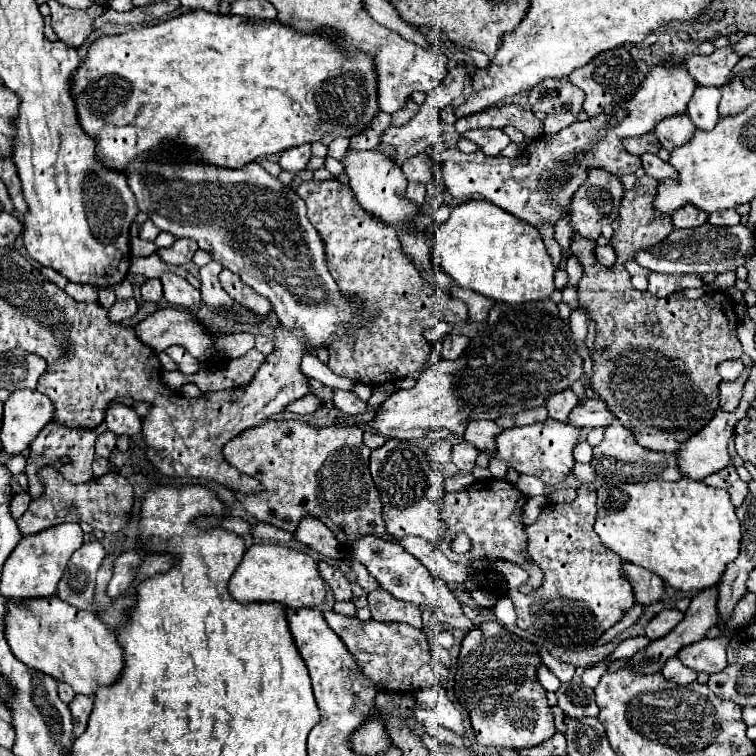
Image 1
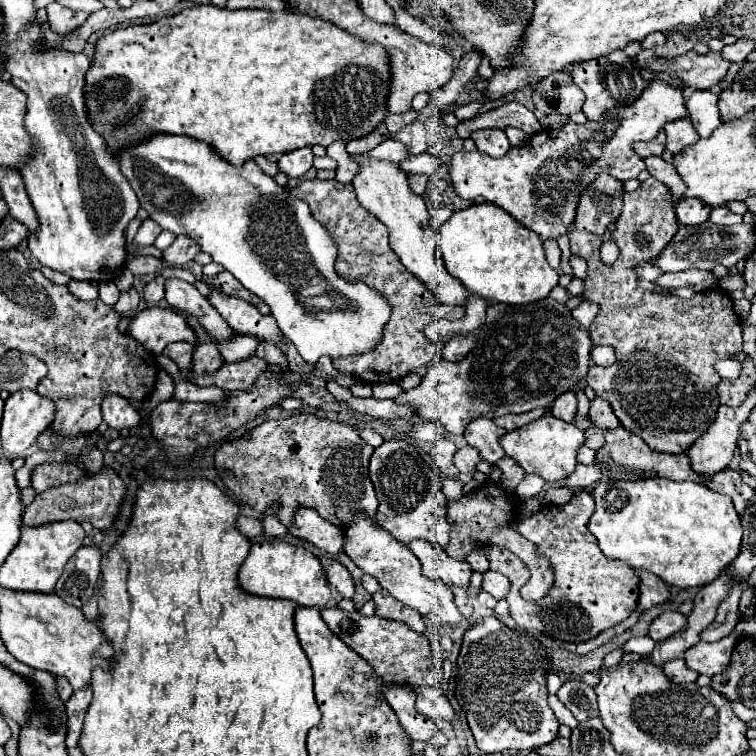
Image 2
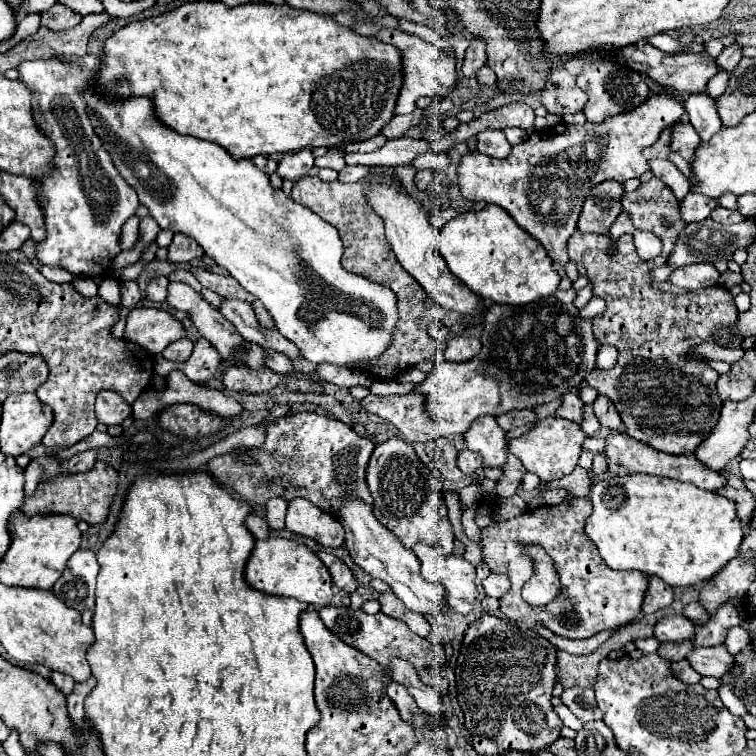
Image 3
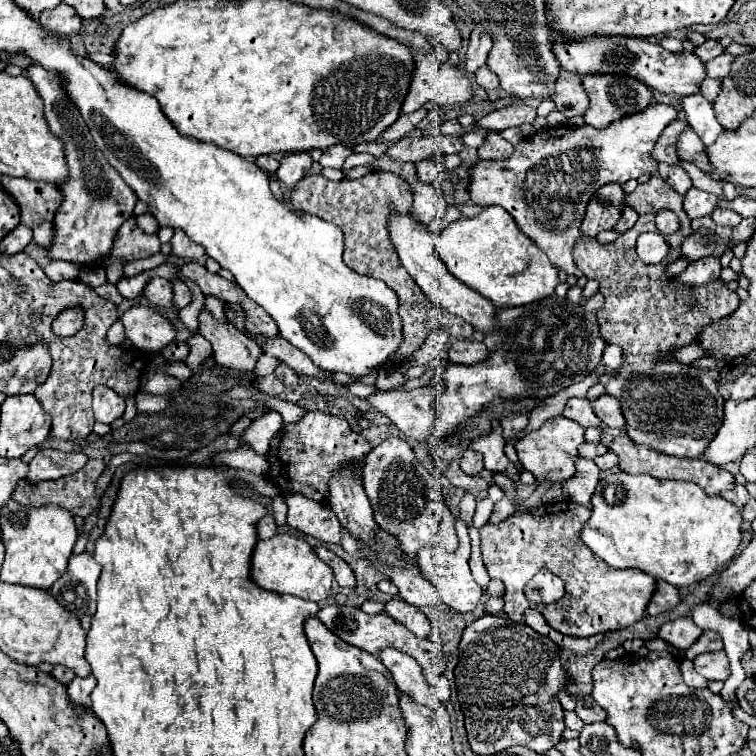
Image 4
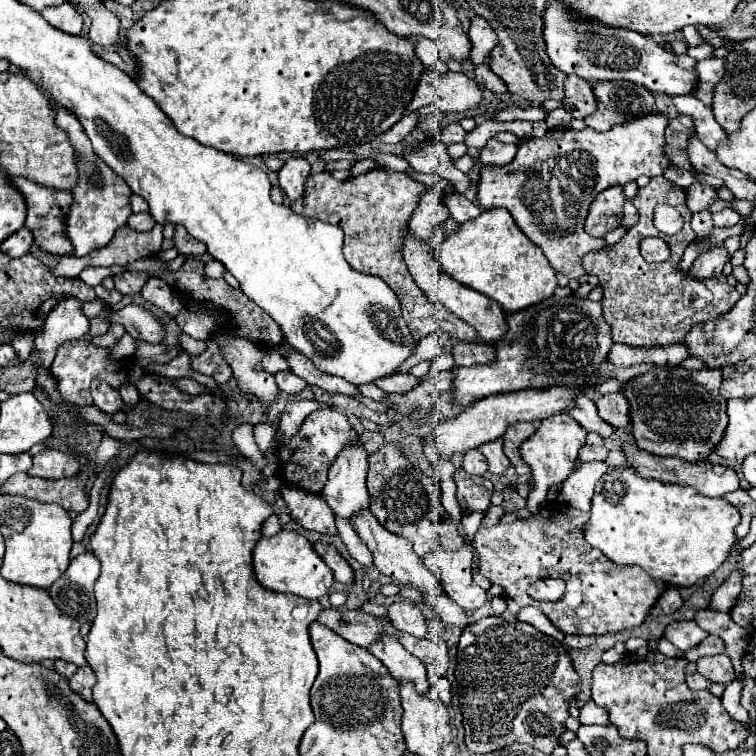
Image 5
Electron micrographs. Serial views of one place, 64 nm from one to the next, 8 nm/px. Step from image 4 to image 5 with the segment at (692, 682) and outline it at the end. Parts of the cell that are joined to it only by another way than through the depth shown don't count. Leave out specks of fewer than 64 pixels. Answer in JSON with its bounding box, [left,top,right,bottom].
[686,662,710,690]

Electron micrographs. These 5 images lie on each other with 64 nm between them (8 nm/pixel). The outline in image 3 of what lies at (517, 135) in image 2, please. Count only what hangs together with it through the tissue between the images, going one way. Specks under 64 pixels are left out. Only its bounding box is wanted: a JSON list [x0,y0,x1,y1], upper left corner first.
[504,128,528,146]

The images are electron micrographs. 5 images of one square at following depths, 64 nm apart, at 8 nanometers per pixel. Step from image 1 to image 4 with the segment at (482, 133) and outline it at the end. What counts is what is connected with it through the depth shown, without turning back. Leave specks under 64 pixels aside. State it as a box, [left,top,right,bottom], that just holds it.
[478,132,512,160]

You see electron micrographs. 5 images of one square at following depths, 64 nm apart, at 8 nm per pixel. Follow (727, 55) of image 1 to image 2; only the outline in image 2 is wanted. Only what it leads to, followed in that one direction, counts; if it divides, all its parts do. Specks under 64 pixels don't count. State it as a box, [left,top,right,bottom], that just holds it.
[636,50,730,90]

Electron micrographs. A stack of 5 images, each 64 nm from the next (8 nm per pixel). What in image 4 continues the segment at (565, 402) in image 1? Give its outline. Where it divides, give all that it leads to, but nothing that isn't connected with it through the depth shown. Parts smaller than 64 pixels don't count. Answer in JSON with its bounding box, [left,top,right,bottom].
[562,398,606,428]

